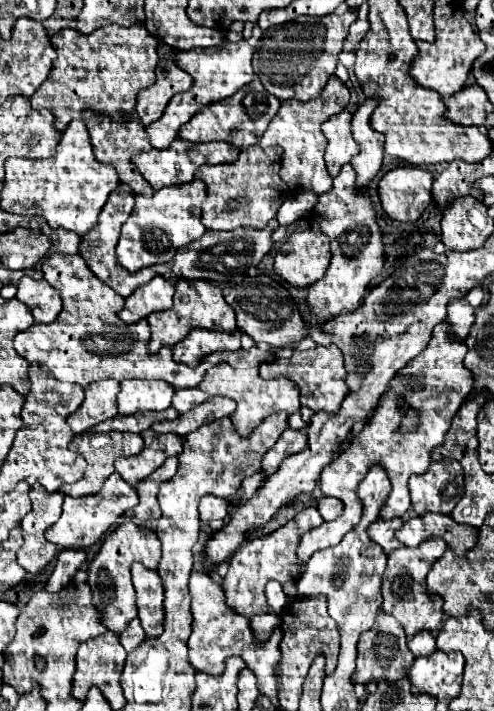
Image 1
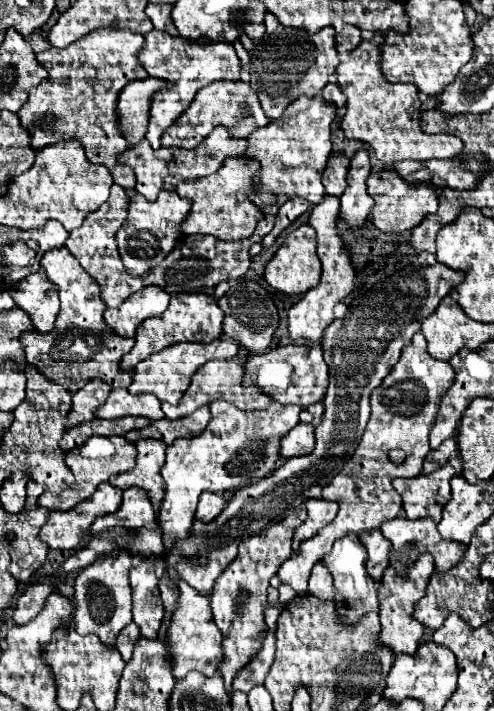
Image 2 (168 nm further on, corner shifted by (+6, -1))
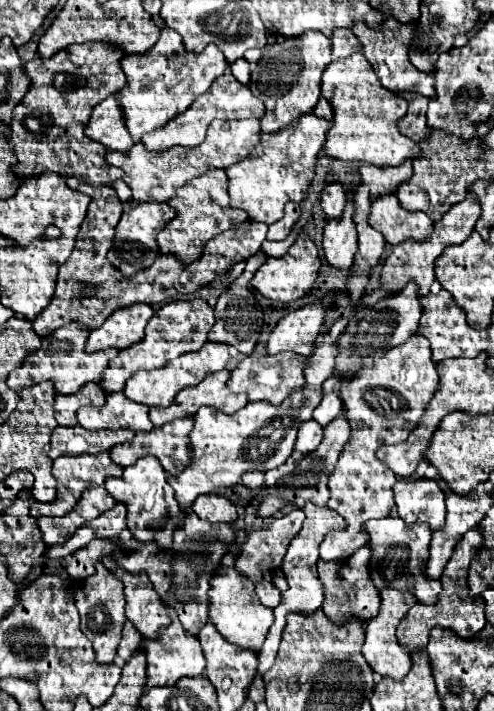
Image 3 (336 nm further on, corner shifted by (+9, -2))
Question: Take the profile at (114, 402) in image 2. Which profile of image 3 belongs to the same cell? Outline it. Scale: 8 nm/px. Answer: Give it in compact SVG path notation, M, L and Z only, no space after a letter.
M123 393L107 395L105 405L101 407L81 407L77 411L79 425L97 431L97 429L133 429L133 431L151 431L153 423L149 419L149 407L143 403L133 403Z

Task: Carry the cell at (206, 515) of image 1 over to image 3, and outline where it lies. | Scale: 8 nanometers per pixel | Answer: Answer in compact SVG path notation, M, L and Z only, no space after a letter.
M199 495L191 507L201 519L209 523L221 523L221 521L235 521L237 519L237 507L221 497L221 495Z

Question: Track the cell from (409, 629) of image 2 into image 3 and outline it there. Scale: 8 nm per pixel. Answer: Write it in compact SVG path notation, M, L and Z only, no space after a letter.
M381 591L381 611L377 617L369 619L369 623L365 627L365 645L363 645L363 657L373 667L375 673L379 673L383 677L391 677L391 679L403 679L409 673L411 653L405 651L405 647L401 647L401 643L397 643L395 629L415 603L417 601L413 599L413 595L409 595L409 591Z

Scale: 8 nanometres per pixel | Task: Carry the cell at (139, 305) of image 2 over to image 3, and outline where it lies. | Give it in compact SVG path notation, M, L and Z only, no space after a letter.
M135 303L133 307L123 307L121 311L115 311L97 331L91 331L87 339L87 351L93 353L107 347L125 349L141 341L143 329L153 313L153 307L149 307L147 303Z

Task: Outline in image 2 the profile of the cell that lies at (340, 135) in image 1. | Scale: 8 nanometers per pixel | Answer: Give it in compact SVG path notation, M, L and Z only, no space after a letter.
M338 154L338 156L334 156L334 158L328 160L328 166L326 166L324 176L322 176L322 184L324 184L328 196L340 198L344 194L348 166L350 166L350 160L344 158L342 154Z

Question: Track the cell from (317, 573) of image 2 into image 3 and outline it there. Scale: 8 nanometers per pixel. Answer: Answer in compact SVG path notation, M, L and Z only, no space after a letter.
M369 545L357 549L355 555L351 555L347 559L347 563L333 563L333 561L319 561L317 569L319 569L319 579L325 587L325 599L321 609L325 611L325 615L331 621L345 621L349 617L359 617L363 621L371 619L377 615L379 611L379 591L377 587L373 587L373 581L369 579Z

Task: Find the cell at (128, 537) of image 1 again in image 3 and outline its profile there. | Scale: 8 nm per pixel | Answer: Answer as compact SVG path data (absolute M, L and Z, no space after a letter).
M97 565L95 575L83 581L83 587L75 593L77 609L81 615L81 631L93 643L99 663L113 663L117 657L117 643L121 641L121 631L125 619L125 593L119 577L105 565Z

